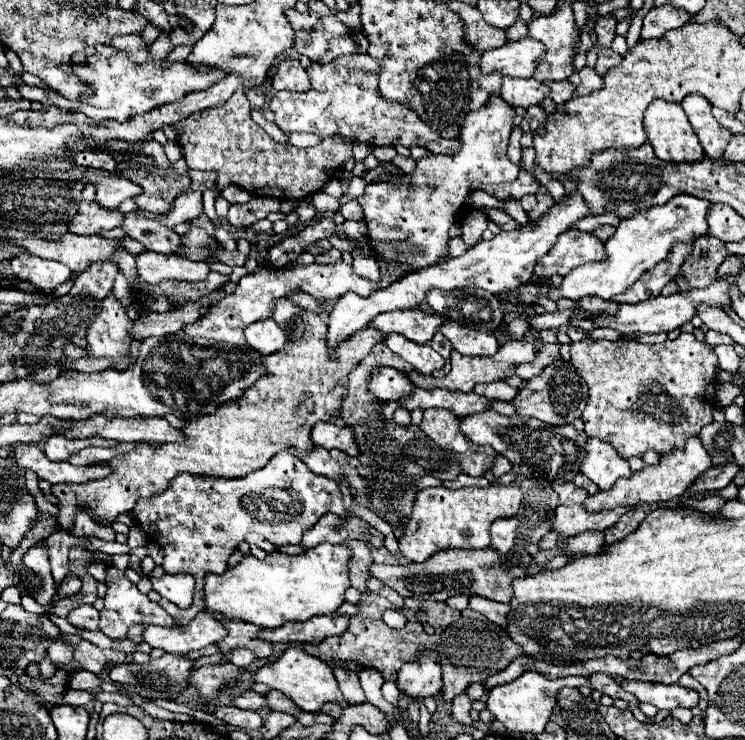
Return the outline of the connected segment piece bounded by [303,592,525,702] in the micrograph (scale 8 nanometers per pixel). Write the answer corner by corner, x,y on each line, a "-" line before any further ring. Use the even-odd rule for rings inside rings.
363,592
361,602
357,604
359,612
351,616
349,628
341,636
329,636
321,644
305,644
303,650
311,656
317,656
325,662
331,660
351,660
357,662
363,668
373,668
383,674
387,682
395,682
399,668
407,662
413,662
419,658
419,654
429,648
437,652
437,658
443,668
443,688
441,688
441,698
445,702
451,702
455,696
459,696
469,684
473,682
485,682
489,676
505,670
513,658
525,656
523,648
515,644
509,634
489,622
483,614
473,612
473,610
463,610
457,612
449,608
445,602
423,602
419,610
427,614
427,622
413,622
409,620
403,630
393,630
385,626
381,620
381,614
391,608
389,600
373,594
373,592

